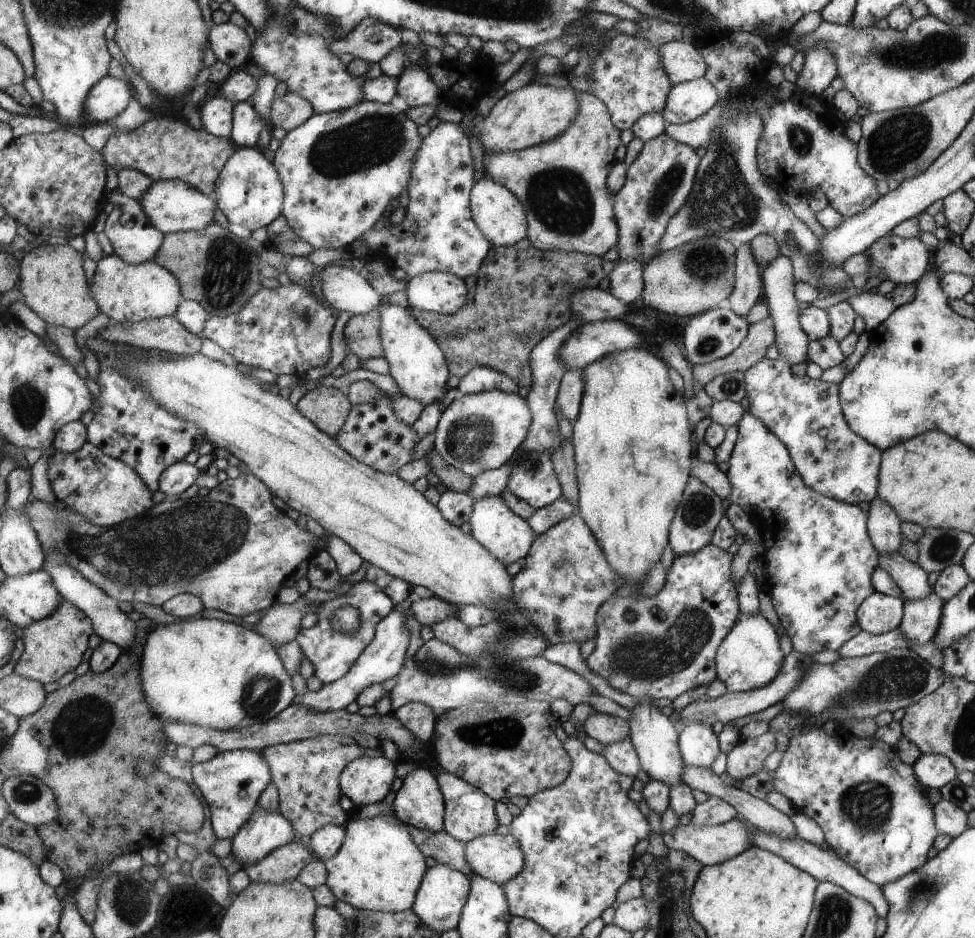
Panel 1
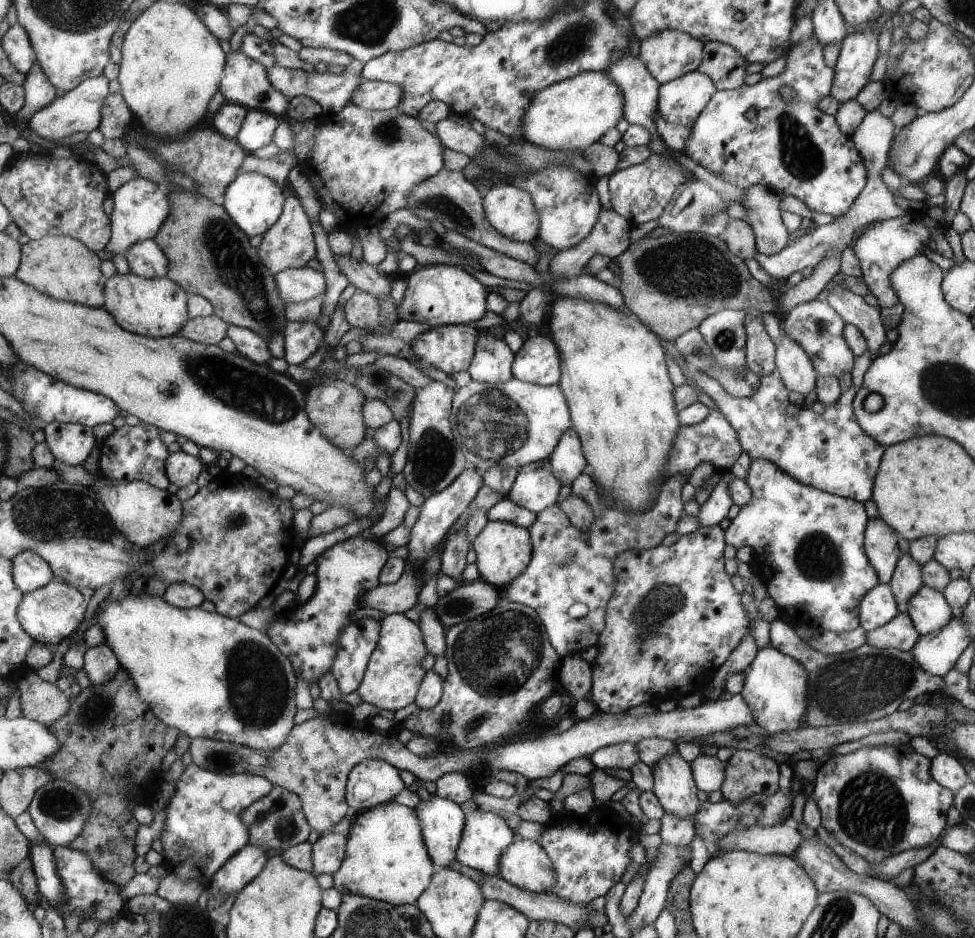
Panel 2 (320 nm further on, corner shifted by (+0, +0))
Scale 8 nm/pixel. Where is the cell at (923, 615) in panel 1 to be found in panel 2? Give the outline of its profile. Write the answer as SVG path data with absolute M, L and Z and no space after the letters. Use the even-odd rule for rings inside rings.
M898 612L885 625L865 632L864 643L878 649L897 649L907 652L918 641L919 636L921 635L911 622L910 616L906 612Z

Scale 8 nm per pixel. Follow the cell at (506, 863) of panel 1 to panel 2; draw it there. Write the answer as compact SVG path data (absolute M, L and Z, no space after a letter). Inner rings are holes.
M519 838L502 854L500 874L532 893L547 893L555 882L554 863L537 842L529 839Z

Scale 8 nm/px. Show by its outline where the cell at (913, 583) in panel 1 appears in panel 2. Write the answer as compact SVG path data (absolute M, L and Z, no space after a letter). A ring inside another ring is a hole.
M922 585L921 588L909 599L906 613L917 632L923 636L937 633L955 614L947 604L942 591L936 591Z

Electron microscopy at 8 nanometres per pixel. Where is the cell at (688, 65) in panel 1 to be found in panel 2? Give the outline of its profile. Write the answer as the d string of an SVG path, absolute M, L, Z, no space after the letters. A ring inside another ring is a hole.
M661 29L639 41L638 57L661 85L697 70L702 62L701 42L681 31Z

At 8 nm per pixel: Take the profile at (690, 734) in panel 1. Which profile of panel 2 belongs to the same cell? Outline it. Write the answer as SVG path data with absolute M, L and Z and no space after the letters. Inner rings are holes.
M699 754L690 762L690 771L694 777L695 786L705 794L721 790L725 777L725 763L716 756Z

